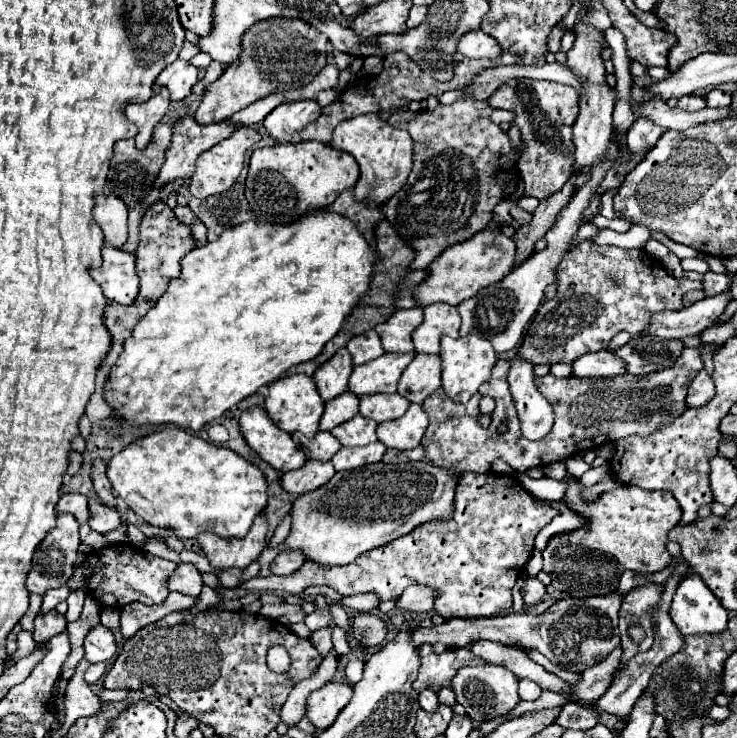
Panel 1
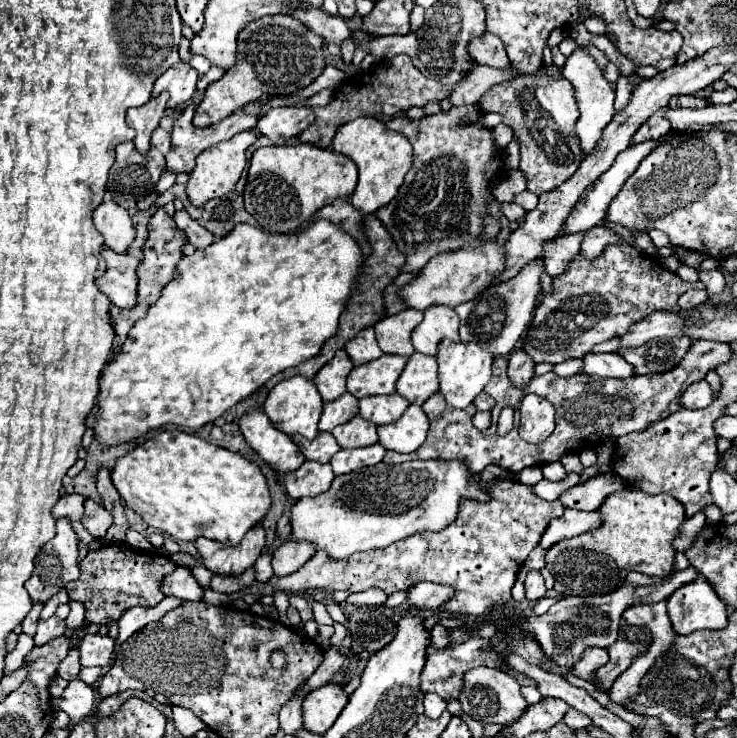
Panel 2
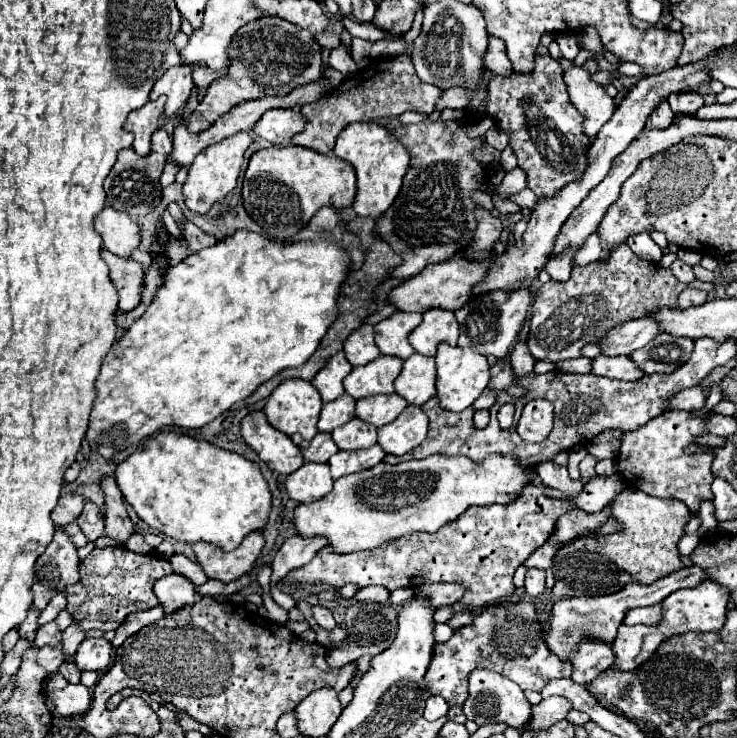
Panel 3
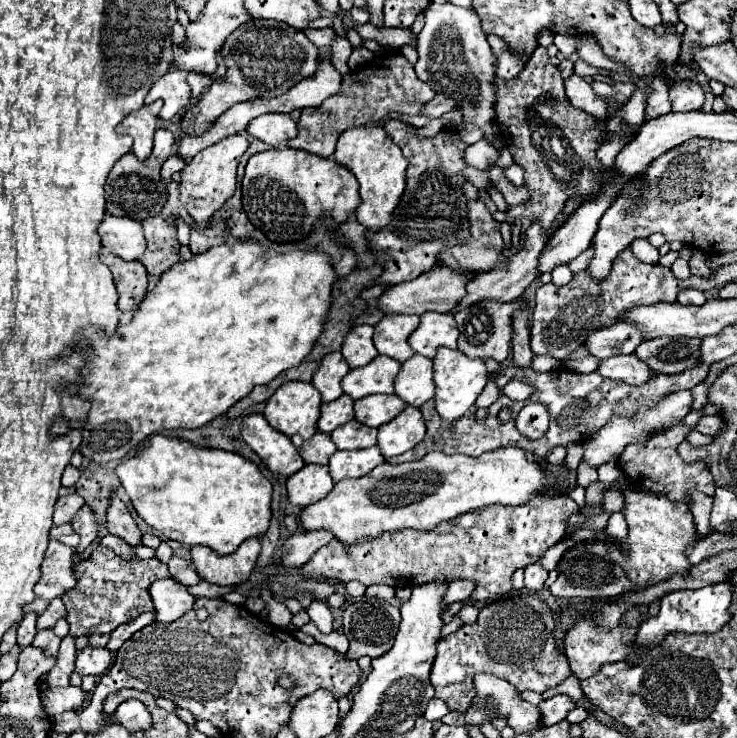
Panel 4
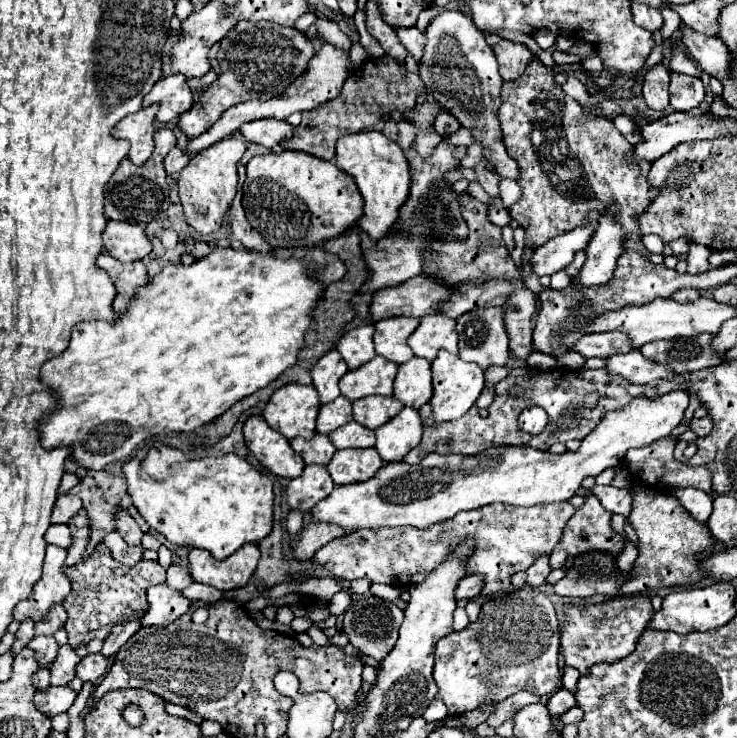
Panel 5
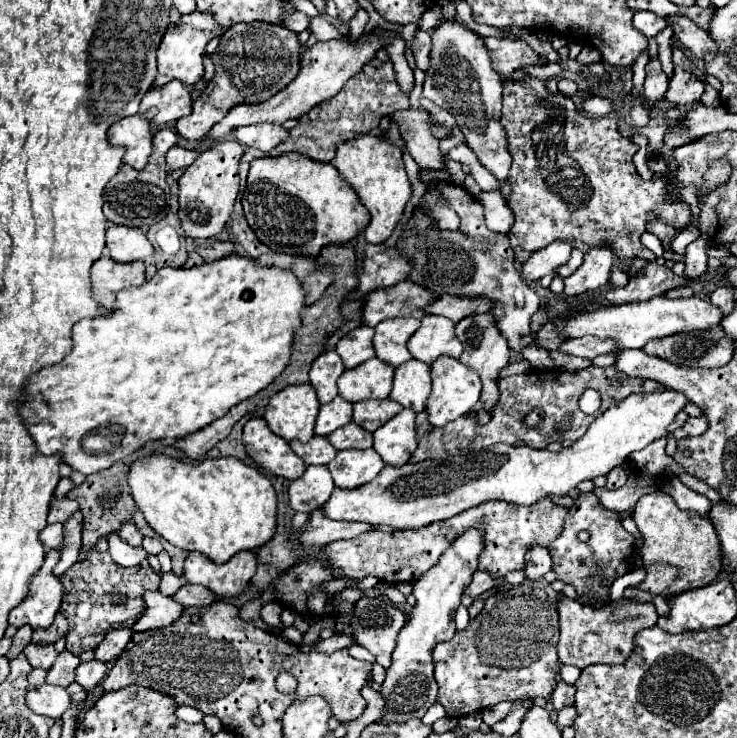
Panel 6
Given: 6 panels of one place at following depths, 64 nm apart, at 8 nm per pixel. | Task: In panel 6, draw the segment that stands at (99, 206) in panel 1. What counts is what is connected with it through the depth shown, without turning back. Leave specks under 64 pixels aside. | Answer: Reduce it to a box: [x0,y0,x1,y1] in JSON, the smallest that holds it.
[106,224,154,262]

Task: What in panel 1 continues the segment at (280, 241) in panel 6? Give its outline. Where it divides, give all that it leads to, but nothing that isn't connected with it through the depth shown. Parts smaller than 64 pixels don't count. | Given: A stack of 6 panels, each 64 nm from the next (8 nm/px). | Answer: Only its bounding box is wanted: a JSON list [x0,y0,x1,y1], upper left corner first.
[246,140,358,224]

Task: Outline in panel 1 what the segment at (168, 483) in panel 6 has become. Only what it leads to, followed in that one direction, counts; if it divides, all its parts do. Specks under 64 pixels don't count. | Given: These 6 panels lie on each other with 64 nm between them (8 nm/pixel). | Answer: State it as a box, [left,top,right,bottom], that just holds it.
[106,428,266,538]

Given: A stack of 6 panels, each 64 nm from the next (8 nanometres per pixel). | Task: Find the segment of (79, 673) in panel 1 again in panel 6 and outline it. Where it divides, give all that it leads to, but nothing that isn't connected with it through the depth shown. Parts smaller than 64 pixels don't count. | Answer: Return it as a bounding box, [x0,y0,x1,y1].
[26,684,72,720]

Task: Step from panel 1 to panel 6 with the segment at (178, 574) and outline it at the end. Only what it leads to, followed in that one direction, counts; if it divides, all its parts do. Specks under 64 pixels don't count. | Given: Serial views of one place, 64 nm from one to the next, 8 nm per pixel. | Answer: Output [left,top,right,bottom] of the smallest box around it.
[134,590,184,632]

